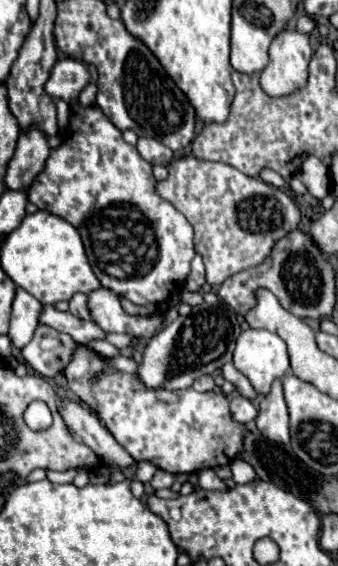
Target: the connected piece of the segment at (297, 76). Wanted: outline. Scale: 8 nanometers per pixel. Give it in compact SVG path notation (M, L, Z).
M282 29L270 45L270 61L260 73L262 89L272 97L282 97L302 87L308 77L312 41L308 33Z

